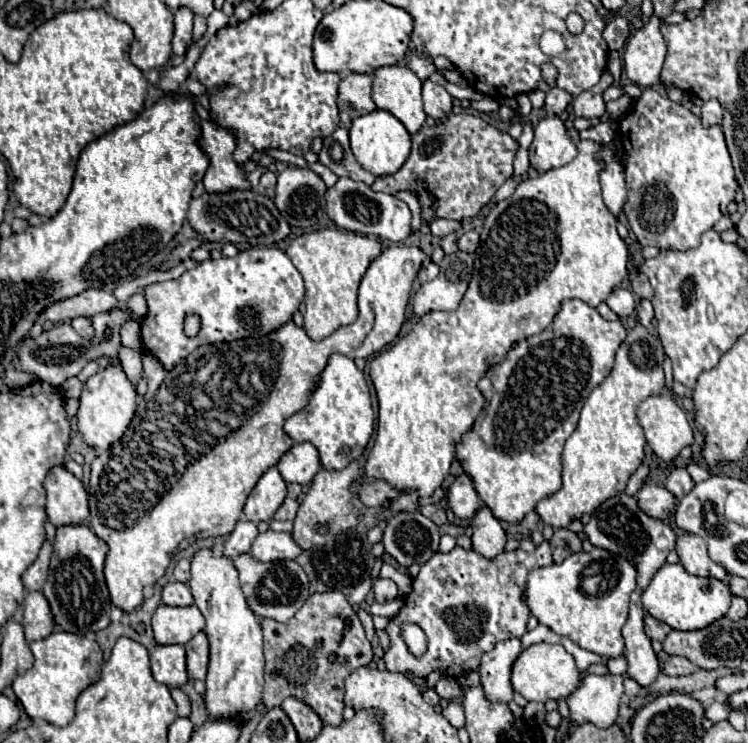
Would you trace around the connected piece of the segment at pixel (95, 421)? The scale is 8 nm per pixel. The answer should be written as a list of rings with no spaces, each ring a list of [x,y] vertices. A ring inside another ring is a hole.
[[[108,366],[100,368],[98,374],[88,378],[82,396],[80,396],[80,408],[78,408],[78,432],[82,434],[84,442],[96,450],[108,450],[114,442],[122,438],[128,424],[132,422],[132,416],[136,412],[136,390],[128,382],[124,370],[120,366]]]

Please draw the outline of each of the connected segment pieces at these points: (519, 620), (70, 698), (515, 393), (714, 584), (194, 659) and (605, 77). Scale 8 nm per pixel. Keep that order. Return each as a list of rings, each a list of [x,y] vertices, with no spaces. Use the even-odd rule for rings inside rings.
[[[548,542],[536,546],[536,550],[530,554],[514,550],[502,552],[494,560],[488,560],[474,550],[464,550],[460,546],[448,554],[436,552],[420,568],[400,614],[390,620],[386,630],[392,640],[390,650],[386,650],[382,656],[388,672],[412,672],[424,678],[436,668],[450,676],[458,676],[460,670],[478,670],[480,658],[484,652],[490,652],[496,642],[510,636],[520,638],[526,632],[526,622],[530,618],[530,610],[522,602],[526,578],[534,568],[550,564],[552,552]],[[404,622],[412,622],[426,632],[428,644],[424,656],[412,656],[400,637],[400,626]]]
[[[62,630],[30,642],[30,650],[34,654],[34,666],[14,680],[12,690],[32,720],[40,718],[54,726],[68,726],[74,720],[74,706],[80,692],[100,680],[104,664],[102,650],[94,640]]]
[[[576,298],[564,300],[564,302],[560,304],[560,310],[556,312],[552,324],[550,324],[546,330],[542,330],[540,334],[528,336],[526,340],[520,340],[518,344],[514,344],[514,348],[510,348],[510,352],[506,354],[506,358],[504,358],[500,364],[494,364],[494,368],[490,368],[490,370],[486,372],[486,376],[482,376],[482,380],[478,380],[478,388],[480,388],[480,392],[482,392],[486,404],[484,404],[480,416],[476,418],[474,426],[462,436],[460,444],[456,446],[456,458],[458,458],[458,462],[462,464],[464,472],[472,478],[472,484],[474,484],[474,488],[476,488],[480,500],[492,510],[492,514],[494,514],[500,522],[510,522],[510,524],[522,522],[522,518],[524,518],[528,512],[532,512],[532,510],[536,508],[536,504],[538,504],[542,498],[552,496],[554,492],[558,492],[558,488],[562,486],[562,448],[564,448],[564,442],[566,442],[566,440],[570,438],[570,434],[574,432],[574,428],[576,428],[576,424],[578,424],[580,410],[582,410],[582,406],[584,406],[588,394],[590,394],[600,382],[604,382],[604,378],[610,374],[610,370],[612,370],[612,366],[614,366],[616,350],[620,348],[620,344],[624,342],[624,338],[626,338],[626,328],[624,328],[624,324],[622,324],[620,320],[610,322],[610,320],[602,318],[602,316],[596,312],[596,308],[584,304],[582,300],[576,300]],[[478,446],[482,448],[482,454],[472,454],[472,450],[478,450]]]
[[[664,564],[642,594],[646,612],[674,630],[708,628],[710,624],[714,624],[714,620],[722,618],[728,612],[730,600],[732,594],[722,580],[692,576],[682,568],[682,564]]]
[[[198,632],[188,644],[186,644],[186,666],[188,676],[192,680],[204,680],[206,668],[208,668],[208,638],[204,632]]]
[[[608,72],[602,74],[600,82],[592,88],[592,90],[586,90],[582,92],[578,98],[574,98],[572,106],[574,106],[574,114],[576,116],[582,116],[582,118],[602,118],[604,110],[606,110],[606,104],[602,100],[602,92],[612,84],[612,76]]]

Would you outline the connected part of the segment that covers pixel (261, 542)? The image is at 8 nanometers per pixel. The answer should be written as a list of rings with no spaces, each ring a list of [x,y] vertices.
[[[268,530],[254,538],[250,554],[260,562],[272,560],[294,560],[302,550],[296,546],[290,534]]]

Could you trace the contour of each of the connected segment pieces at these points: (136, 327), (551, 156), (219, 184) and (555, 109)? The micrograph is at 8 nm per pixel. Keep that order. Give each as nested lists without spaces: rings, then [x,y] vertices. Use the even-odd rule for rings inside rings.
[[[126,320],[126,322],[120,326],[120,338],[122,338],[122,344],[124,344],[124,346],[134,348],[134,350],[138,350],[140,354],[144,354],[142,344],[140,344],[140,324],[138,324],[138,322]]]
[[[548,116],[534,128],[534,140],[528,148],[530,166],[538,172],[568,164],[576,156],[576,142],[566,132],[564,122],[558,116]]]
[[[200,122],[202,136],[200,146],[210,158],[208,172],[204,176],[204,186],[208,194],[230,192],[230,190],[248,190],[250,182],[244,176],[244,166],[234,160],[236,140],[212,122]]]
[[[552,86],[546,94],[546,110],[548,114],[560,114],[566,110],[566,106],[572,102],[572,96],[566,90],[560,90]]]

